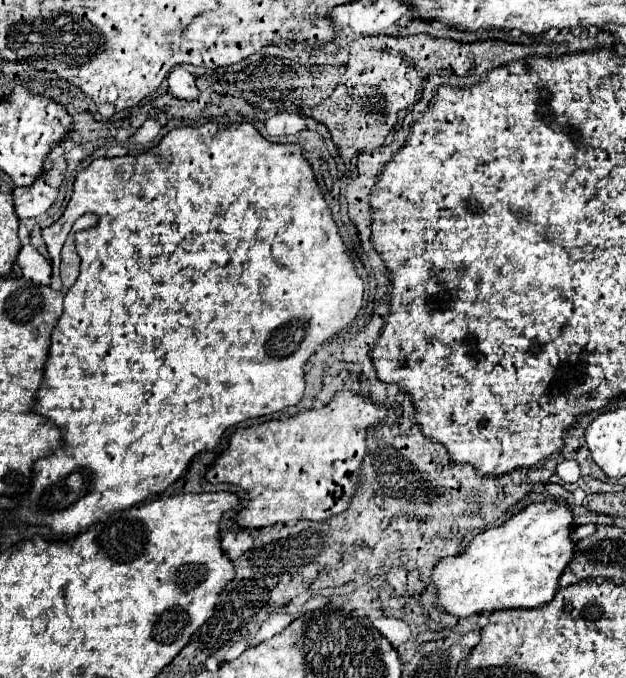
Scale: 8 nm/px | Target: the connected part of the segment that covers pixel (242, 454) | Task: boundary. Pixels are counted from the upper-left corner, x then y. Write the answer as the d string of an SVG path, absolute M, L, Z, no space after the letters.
M338 392L330 404L322 410L306 410L288 420L270 420L258 426L236 430L222 456L206 472L206 480L212 484L228 482L244 488L250 494L246 506L236 514L236 524L240 528L264 528L276 522L290 520L328 520L344 512L356 492L360 478L362 458L368 452L368 428L382 424L388 418L388 410L380 404L374 404L370 398L356 392Z

